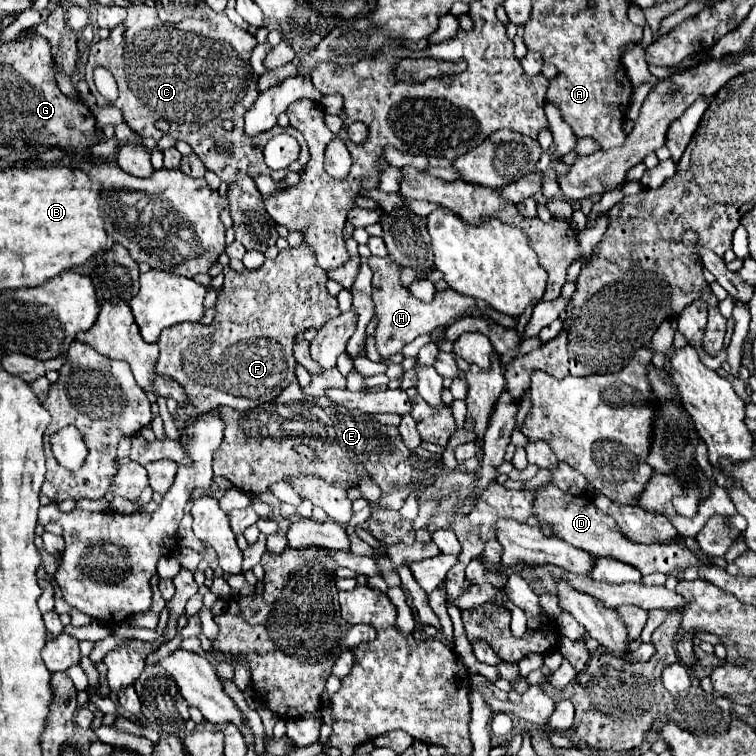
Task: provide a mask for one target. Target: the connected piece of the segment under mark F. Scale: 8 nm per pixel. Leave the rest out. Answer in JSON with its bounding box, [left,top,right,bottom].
[155,244,339,420]

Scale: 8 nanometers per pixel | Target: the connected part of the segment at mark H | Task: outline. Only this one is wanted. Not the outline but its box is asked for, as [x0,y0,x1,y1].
[367,256,517,358]

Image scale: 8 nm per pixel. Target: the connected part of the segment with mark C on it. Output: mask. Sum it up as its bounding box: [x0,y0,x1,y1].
[85,2,287,184]

